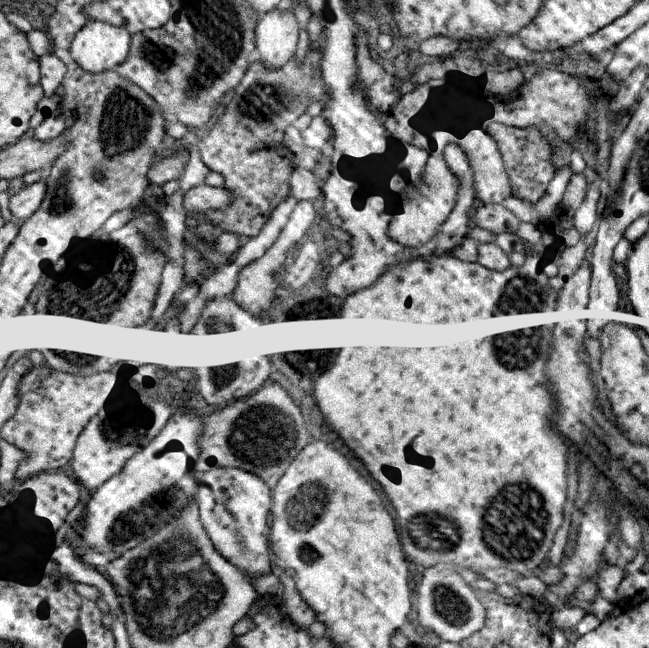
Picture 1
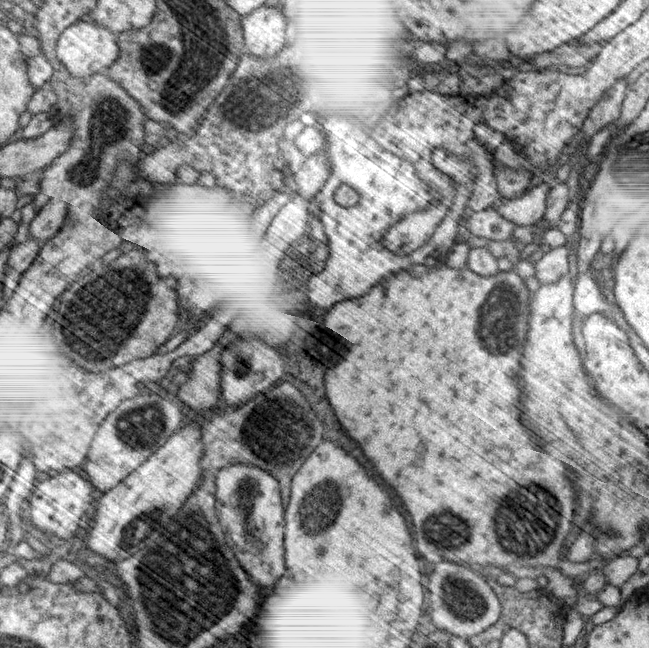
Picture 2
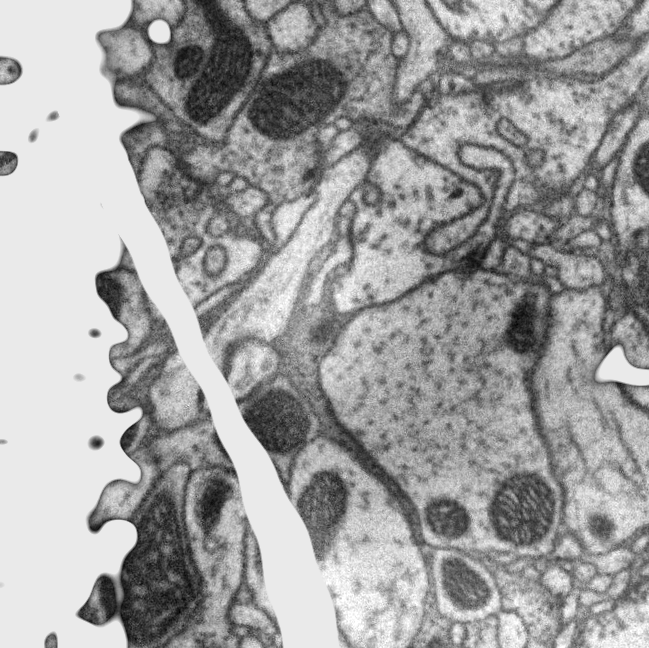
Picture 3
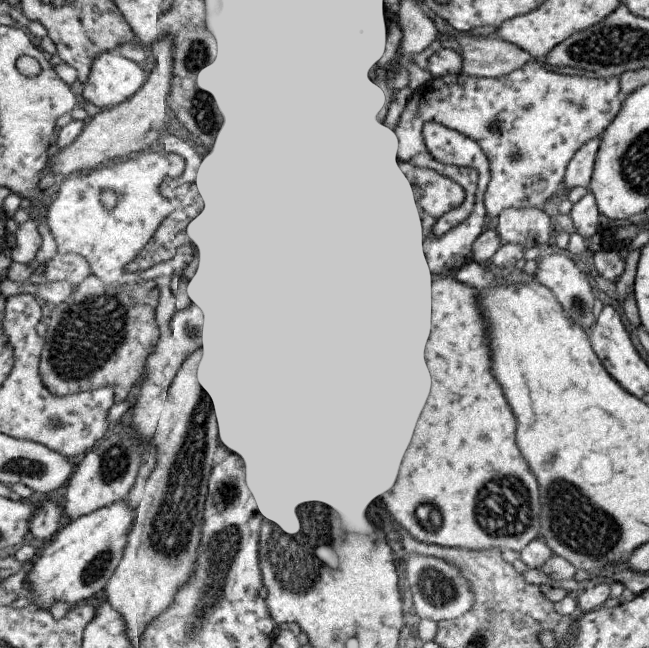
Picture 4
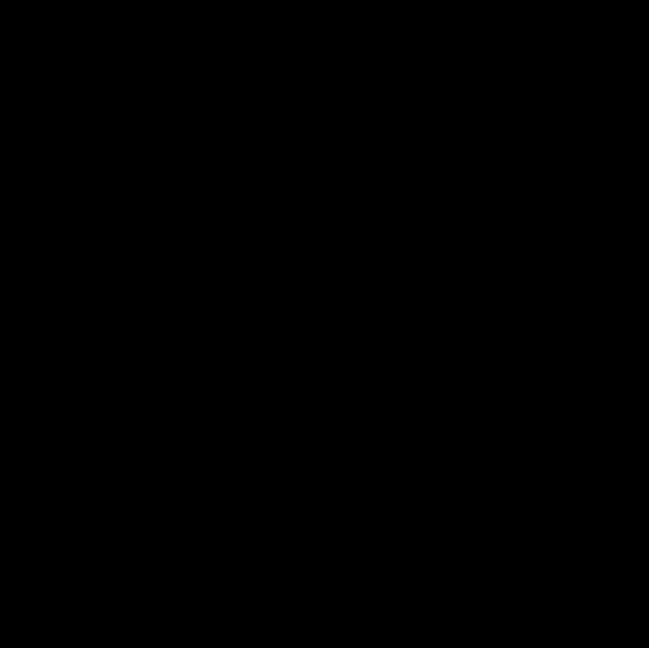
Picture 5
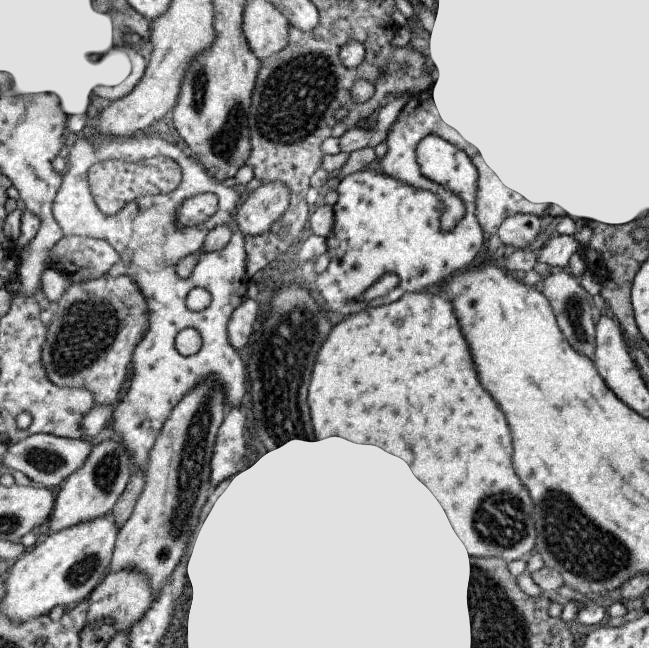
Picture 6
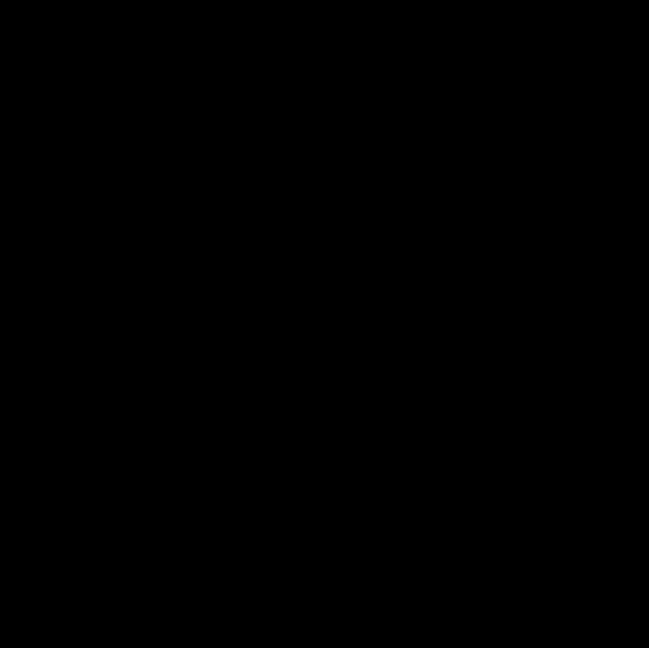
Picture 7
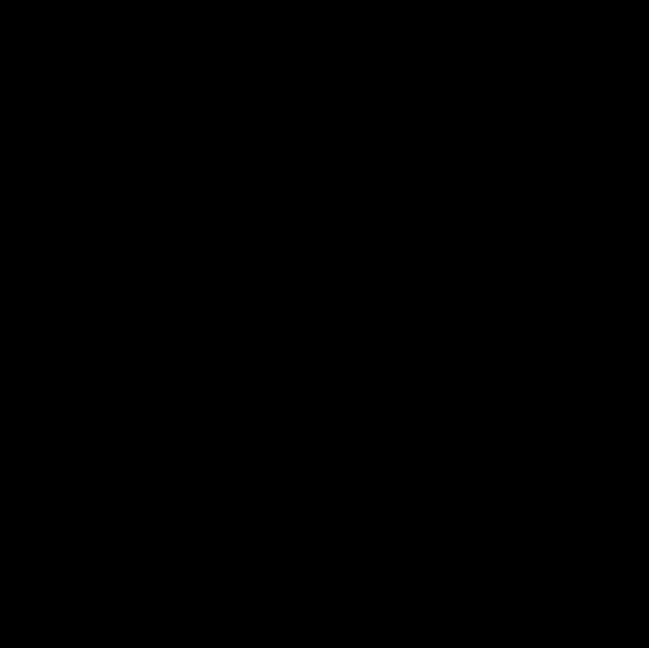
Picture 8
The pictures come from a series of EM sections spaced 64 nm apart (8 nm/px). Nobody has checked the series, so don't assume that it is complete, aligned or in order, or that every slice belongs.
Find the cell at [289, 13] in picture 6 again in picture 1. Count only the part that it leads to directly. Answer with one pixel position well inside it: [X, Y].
[276, 34]

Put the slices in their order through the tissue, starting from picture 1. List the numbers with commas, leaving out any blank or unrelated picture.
1, 2, 3, 4, 6

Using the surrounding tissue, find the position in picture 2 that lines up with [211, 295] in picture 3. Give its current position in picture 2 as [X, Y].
[214, 307]

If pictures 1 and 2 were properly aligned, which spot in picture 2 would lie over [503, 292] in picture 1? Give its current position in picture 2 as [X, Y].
[488, 293]

